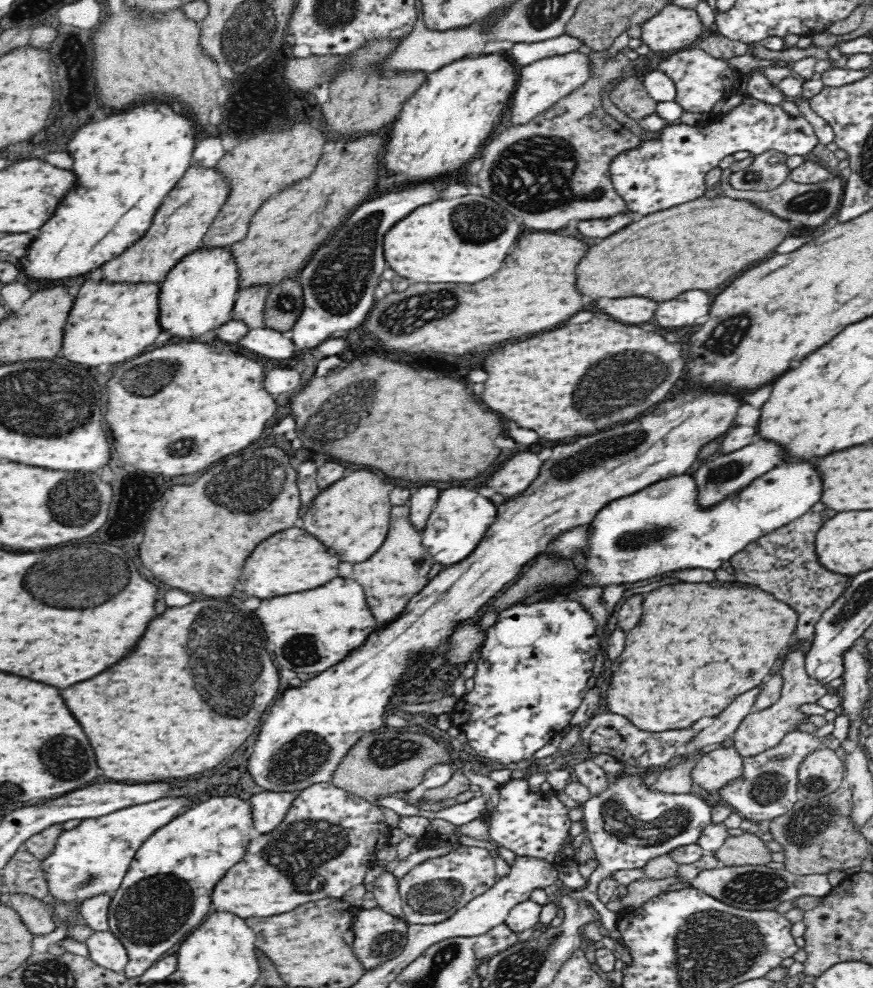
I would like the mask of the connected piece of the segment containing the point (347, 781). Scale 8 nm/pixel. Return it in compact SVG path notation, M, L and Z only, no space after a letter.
M384 728L366 732L356 740L346 756L333 772L334 786L376 803L378 796L396 795L396 792L412 790L422 782L424 773L435 764L448 763L451 751L442 744L442 739L434 739L422 732L404 729Z

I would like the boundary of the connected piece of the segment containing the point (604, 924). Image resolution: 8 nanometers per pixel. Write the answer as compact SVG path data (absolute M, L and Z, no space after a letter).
M624 775L610 777L609 785L598 796L590 797L584 804L583 818L591 845L595 850L598 866L596 872L588 877L588 887L581 890L566 890L570 900L588 902L600 914L599 927L608 932L608 938L621 945L624 950L626 943L619 931L617 912L610 912L605 904L598 900L598 884L612 876L618 870L634 870L643 868L656 856L668 855L672 848L694 844L702 831L710 822L713 799L710 796L694 796L694 794L668 794L650 791L642 785L643 777Z

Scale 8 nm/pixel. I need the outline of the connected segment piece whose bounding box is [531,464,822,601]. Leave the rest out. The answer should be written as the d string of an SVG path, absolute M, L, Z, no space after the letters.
M812 464L774 468L740 492L730 492L714 506L702 506L692 471L661 480L640 492L606 504L590 520L584 567L574 582L544 586L531 600L556 601L582 588L624 585L678 568L716 570L744 547L806 514L822 496L822 482Z

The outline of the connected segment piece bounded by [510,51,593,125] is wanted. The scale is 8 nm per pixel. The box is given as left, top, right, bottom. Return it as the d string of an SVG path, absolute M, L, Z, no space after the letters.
M570 52L560 56L550 56L532 64L518 68L519 79L513 92L510 122L515 125L526 124L554 106L561 98L579 89L591 76L591 58L582 52Z

